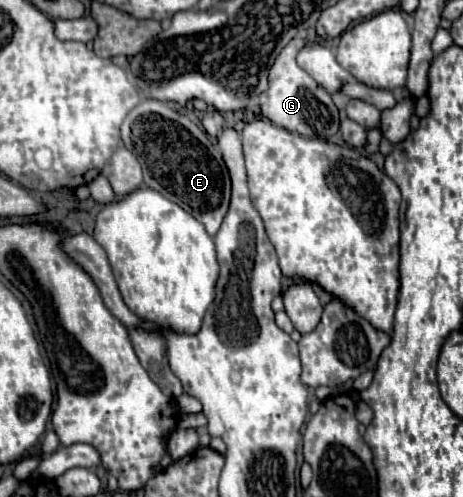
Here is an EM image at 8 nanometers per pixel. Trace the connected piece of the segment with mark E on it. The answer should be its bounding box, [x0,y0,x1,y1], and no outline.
[121,99,231,237]

